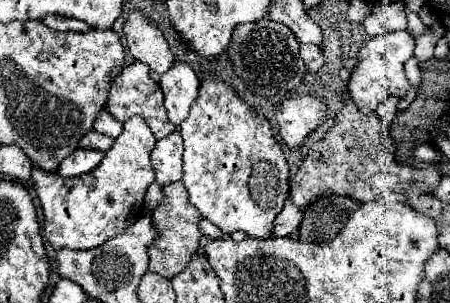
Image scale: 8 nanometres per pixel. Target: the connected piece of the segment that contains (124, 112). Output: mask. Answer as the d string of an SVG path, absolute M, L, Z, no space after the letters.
M133 62L133 64L123 68L123 72L111 84L105 108L121 124L127 122L131 116L141 116L147 122L147 126L151 128L151 132L155 134L157 140L165 138L167 134L171 134L175 130L175 126L167 118L165 106L163 106L163 92L159 88L159 84L149 78L149 66L143 64L143 62Z

